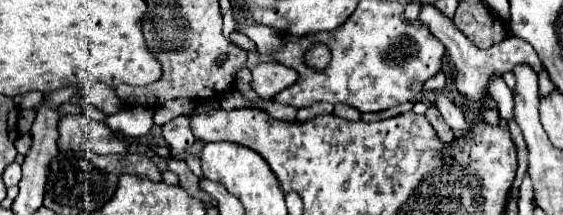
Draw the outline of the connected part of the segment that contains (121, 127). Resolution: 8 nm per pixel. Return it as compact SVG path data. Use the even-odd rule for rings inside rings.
M128 106L114 116L108 116L106 124L112 126L110 130L122 132L126 136L144 136L154 124L152 116L154 116L154 108L150 106Z

